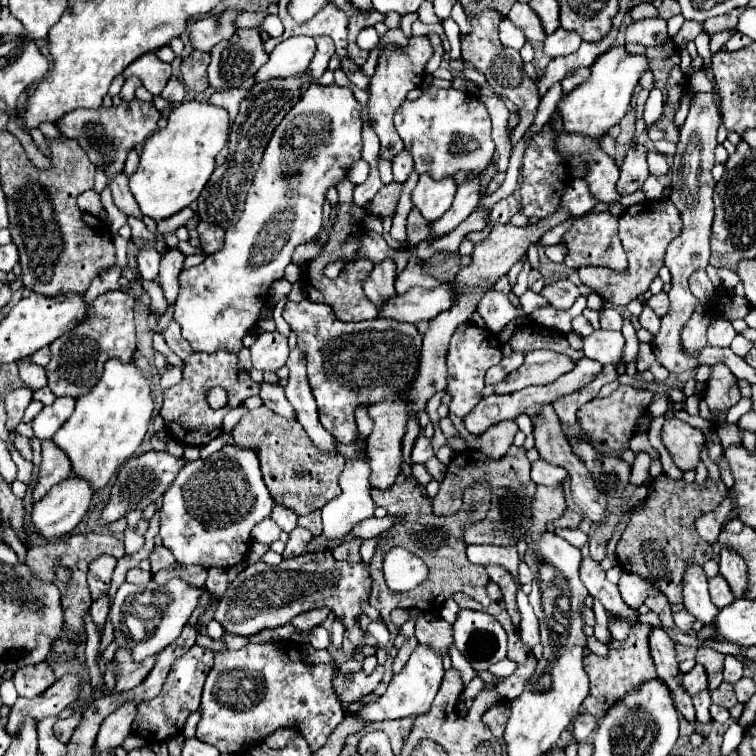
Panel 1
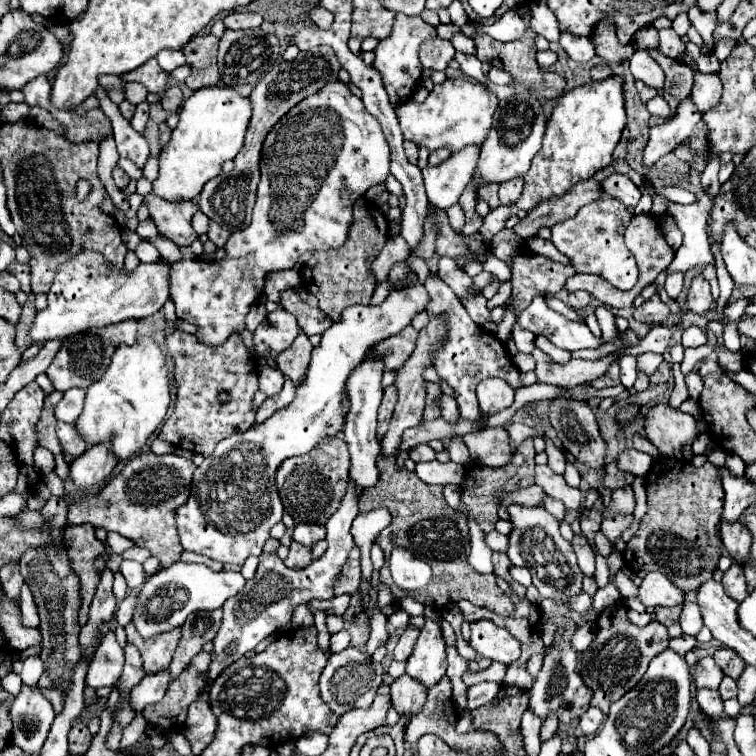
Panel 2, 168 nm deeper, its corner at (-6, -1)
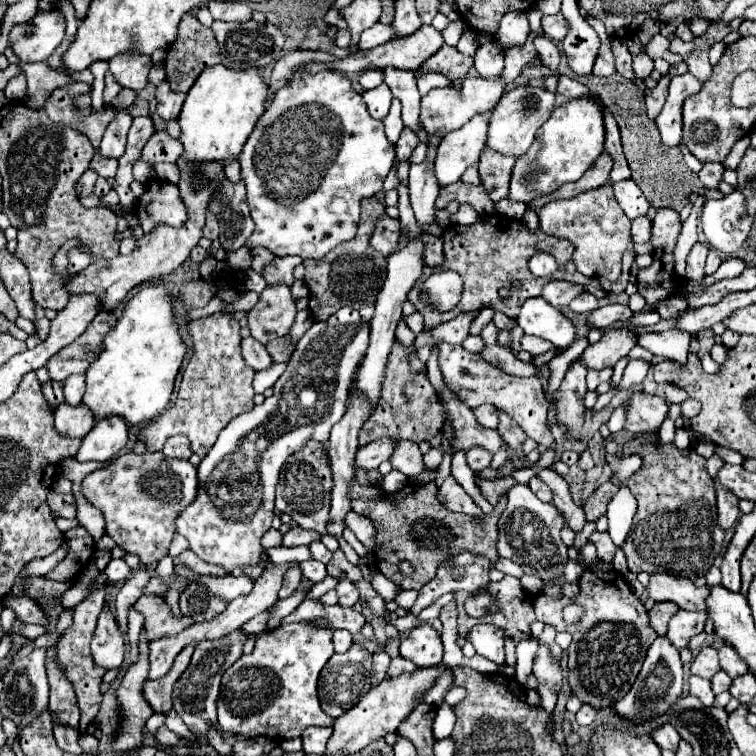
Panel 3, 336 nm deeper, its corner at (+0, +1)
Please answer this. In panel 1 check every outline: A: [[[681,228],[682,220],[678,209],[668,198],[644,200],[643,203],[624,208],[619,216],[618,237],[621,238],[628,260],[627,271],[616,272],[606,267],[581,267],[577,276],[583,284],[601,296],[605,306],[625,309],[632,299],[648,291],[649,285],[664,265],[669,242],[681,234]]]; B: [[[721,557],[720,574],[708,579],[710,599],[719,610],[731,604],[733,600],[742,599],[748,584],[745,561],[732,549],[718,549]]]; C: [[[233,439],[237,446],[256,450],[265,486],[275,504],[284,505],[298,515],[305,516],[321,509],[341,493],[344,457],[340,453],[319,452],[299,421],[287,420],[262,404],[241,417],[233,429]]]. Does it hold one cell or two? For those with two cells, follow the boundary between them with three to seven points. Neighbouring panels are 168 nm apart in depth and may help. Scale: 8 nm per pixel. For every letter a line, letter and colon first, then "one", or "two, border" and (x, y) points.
A: one
B: two, border (720, 573), (728, 586), (734, 599)
C: one

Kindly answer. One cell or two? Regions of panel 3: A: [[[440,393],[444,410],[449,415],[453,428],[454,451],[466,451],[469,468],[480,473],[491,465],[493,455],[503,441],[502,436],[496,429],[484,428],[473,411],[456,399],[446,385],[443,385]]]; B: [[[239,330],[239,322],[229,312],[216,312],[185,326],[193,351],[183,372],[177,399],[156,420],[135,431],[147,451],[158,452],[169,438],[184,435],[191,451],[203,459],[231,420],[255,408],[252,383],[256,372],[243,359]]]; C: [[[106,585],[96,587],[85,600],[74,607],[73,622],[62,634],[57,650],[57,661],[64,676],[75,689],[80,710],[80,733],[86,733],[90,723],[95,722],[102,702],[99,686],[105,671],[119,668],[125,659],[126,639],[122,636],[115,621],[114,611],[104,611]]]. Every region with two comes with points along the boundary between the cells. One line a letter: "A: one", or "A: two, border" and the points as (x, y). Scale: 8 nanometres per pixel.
A: two, border (466, 451), (473, 444), (480, 444), (492, 455)
B: one
C: two, border (103, 611), (98, 615), (89, 646), (94, 663), (104, 671)

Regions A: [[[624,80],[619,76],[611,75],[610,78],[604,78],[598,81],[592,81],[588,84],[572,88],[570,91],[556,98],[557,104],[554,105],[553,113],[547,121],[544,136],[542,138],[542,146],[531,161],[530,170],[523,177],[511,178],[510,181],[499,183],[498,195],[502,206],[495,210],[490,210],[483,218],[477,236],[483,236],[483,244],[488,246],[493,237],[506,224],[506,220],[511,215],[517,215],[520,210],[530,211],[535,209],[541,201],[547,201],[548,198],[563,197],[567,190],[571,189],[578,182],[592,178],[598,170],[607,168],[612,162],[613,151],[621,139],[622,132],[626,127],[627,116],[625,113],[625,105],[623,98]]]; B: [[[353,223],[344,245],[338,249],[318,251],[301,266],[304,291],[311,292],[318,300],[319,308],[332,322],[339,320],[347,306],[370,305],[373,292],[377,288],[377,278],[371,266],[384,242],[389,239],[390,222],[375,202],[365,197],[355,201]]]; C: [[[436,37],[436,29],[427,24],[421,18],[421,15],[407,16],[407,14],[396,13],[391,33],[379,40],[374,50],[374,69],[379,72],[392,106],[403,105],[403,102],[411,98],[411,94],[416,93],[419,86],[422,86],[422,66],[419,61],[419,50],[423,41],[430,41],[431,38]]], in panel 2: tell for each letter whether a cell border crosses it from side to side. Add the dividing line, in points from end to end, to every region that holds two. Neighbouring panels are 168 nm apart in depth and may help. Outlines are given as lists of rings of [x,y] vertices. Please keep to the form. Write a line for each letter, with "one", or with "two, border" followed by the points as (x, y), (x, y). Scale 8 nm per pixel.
A: two, border (523, 177), (521, 193), (514, 201), (502, 205)
B: one
C: one

